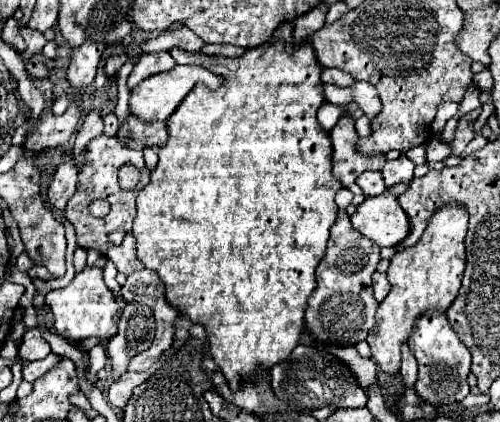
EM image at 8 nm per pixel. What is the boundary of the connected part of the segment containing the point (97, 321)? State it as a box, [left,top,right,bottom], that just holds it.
[44,267,118,341]

